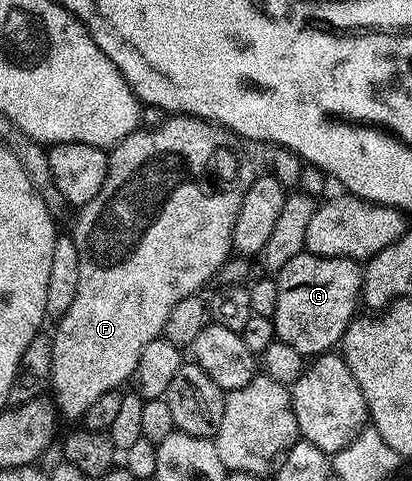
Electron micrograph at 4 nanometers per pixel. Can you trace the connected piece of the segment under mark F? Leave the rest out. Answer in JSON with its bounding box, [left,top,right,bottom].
[50,114,254,421]

